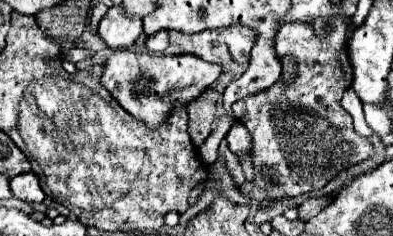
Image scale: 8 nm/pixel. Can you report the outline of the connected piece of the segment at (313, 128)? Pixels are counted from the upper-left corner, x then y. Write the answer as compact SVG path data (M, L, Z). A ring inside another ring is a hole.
M335 16L335 18L329 18L329 24L331 24L331 34L325 36L325 38L319 38L319 36L313 32L313 28L311 28L309 22L289 22L289 24L283 24L283 26L279 28L277 38L275 38L275 50L277 50L277 56L291 56L291 58L295 60L297 70L299 70L297 78L295 78L289 86L283 86L281 82L275 82L271 88L259 92L259 94L255 94L255 96L243 98L243 100L235 102L235 106L233 106L233 116L235 116L235 120L249 130L251 142L253 142L249 156L251 156L251 162L253 162L253 168L255 168L255 180L253 180L253 182L245 182L245 184L239 186L241 192L249 194L251 198L257 198L257 200L265 200L265 198L285 198L285 196L297 196L297 194L321 190L337 172L341 172L341 170L345 170L345 168L349 168L349 166L353 166L353 164L357 164L357 162L361 162L361 160L365 160L365 158L369 158L369 156L373 154L373 148L371 148L369 140L363 138L363 136L359 136L359 134L353 130L353 118L351 118L351 114L341 108L341 96L343 96L343 92L345 92L345 90L351 86L351 82L353 82L353 70L351 70L351 62L349 62L349 54L347 54L347 44L345 44L347 24L345 24L341 18L337 18L337 16ZM267 172L275 172L277 178L275 178L275 180L269 178Z

